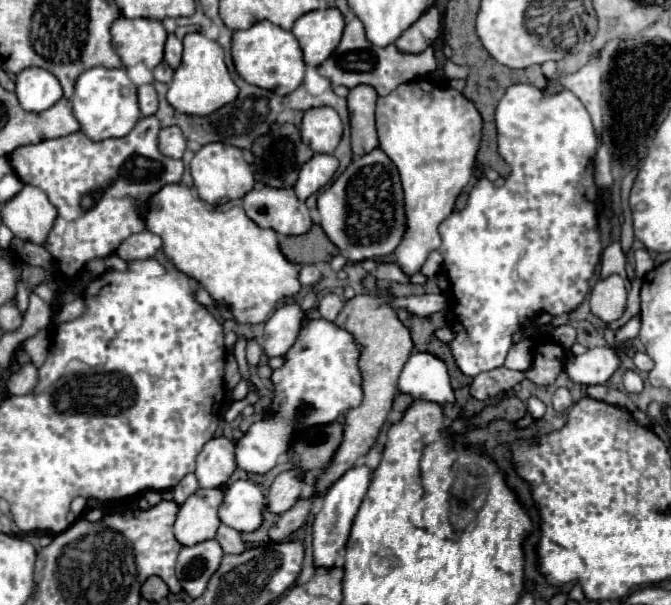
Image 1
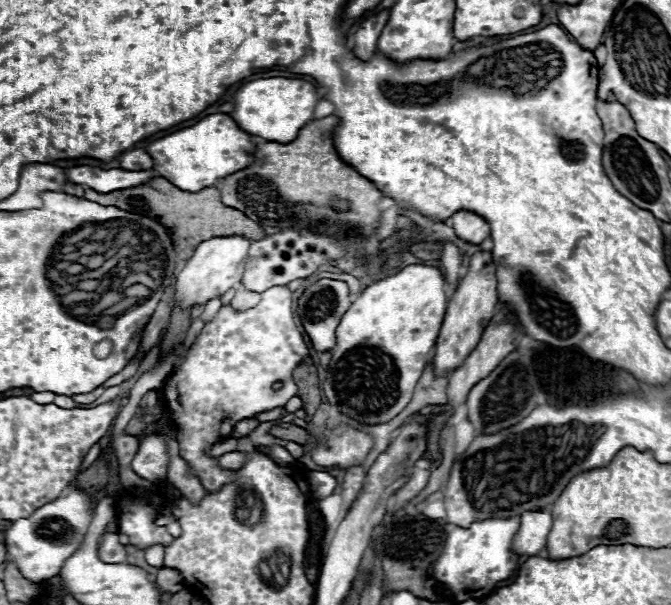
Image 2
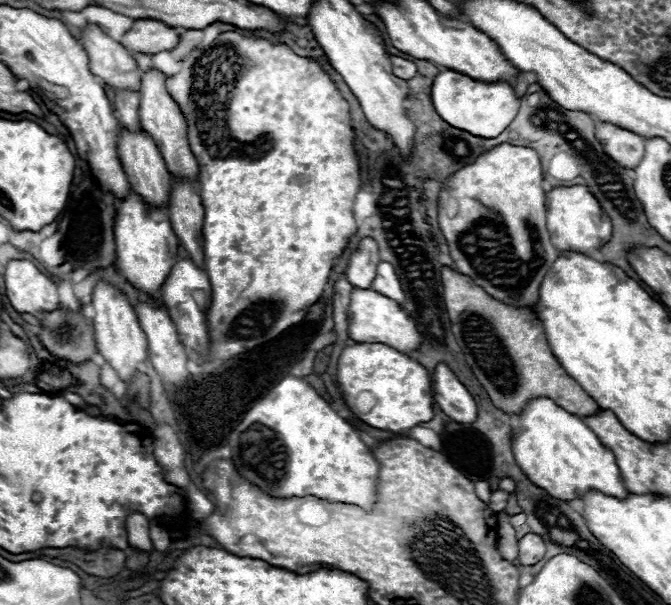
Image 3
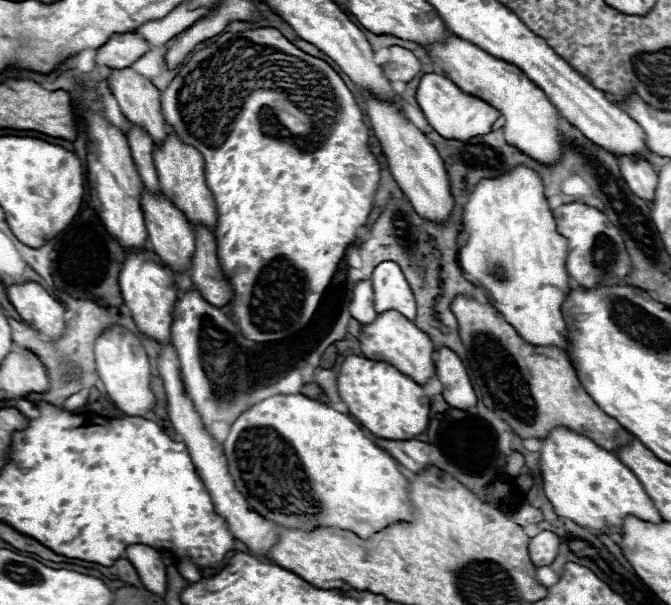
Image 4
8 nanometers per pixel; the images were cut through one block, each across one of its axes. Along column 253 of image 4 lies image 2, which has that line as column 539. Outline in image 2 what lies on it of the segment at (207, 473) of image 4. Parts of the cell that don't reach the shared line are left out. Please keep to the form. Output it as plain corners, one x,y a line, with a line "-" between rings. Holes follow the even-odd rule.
530,510
530,514
522,514
520,530
514,536
514,550
522,556
536,556
546,546
550,526
550,510

